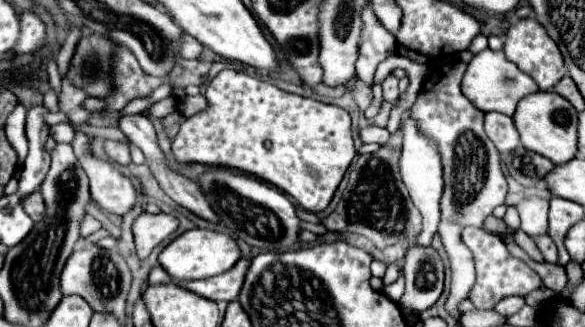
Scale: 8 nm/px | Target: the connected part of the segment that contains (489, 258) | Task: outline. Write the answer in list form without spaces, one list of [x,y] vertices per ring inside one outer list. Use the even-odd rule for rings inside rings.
[[[466,228],[462,232],[462,242],[474,254],[476,284],[474,284],[472,294],[470,294],[470,302],[478,310],[490,310],[506,296],[514,296],[514,294],[526,296],[532,290],[538,290],[542,286],[540,276],[532,268],[528,268],[522,260],[511,256],[506,245],[502,242],[502,238],[498,238],[496,234],[490,234],[484,228]],[[496,248],[500,248],[500,250],[496,250]]]

